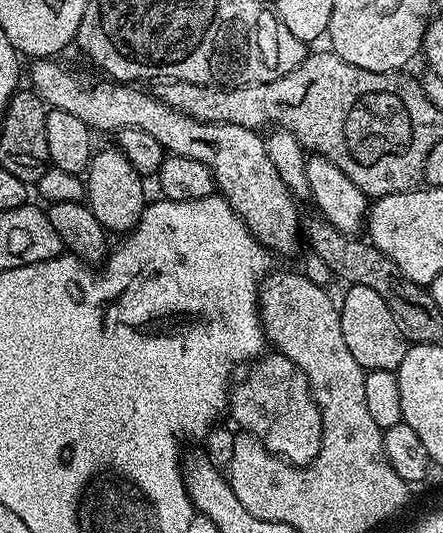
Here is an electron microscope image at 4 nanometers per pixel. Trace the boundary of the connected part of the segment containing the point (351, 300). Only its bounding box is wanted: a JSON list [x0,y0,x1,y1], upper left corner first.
[338,285,409,371]

